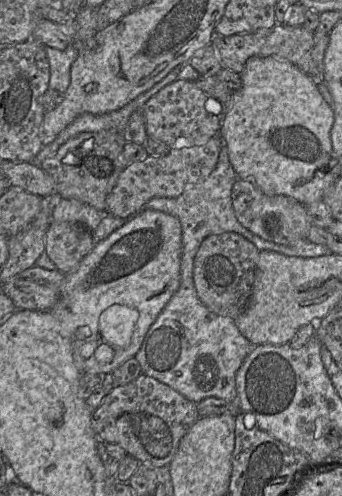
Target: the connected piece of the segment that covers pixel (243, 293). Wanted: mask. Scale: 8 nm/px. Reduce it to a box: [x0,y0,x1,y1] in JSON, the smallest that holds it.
[193,233,259,318]

